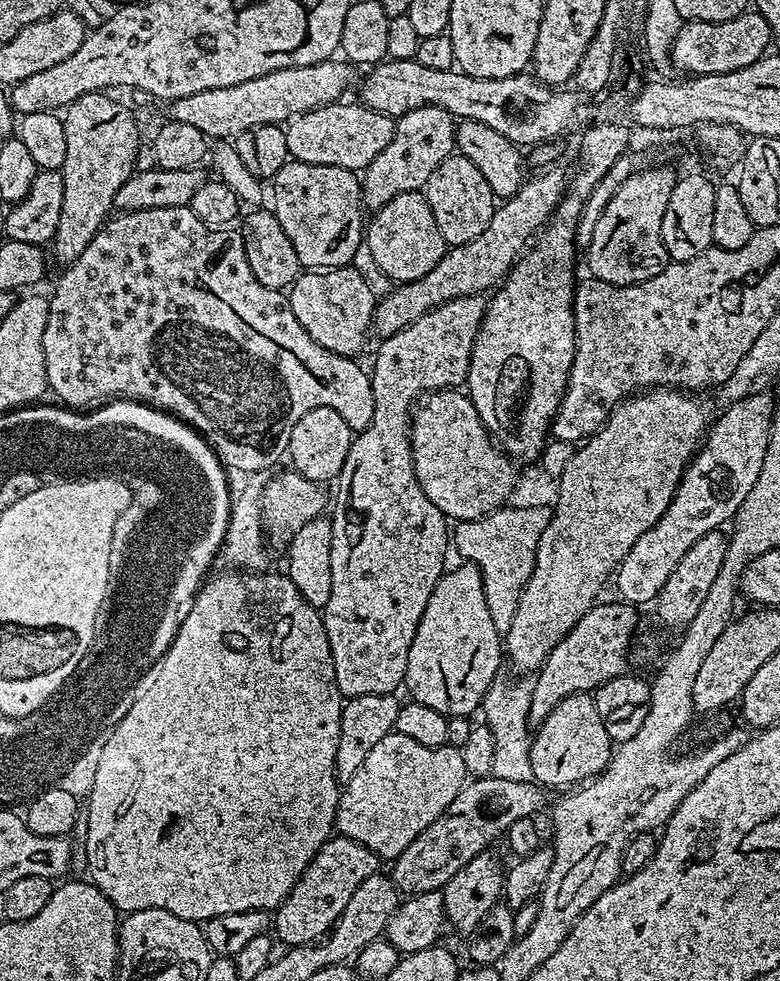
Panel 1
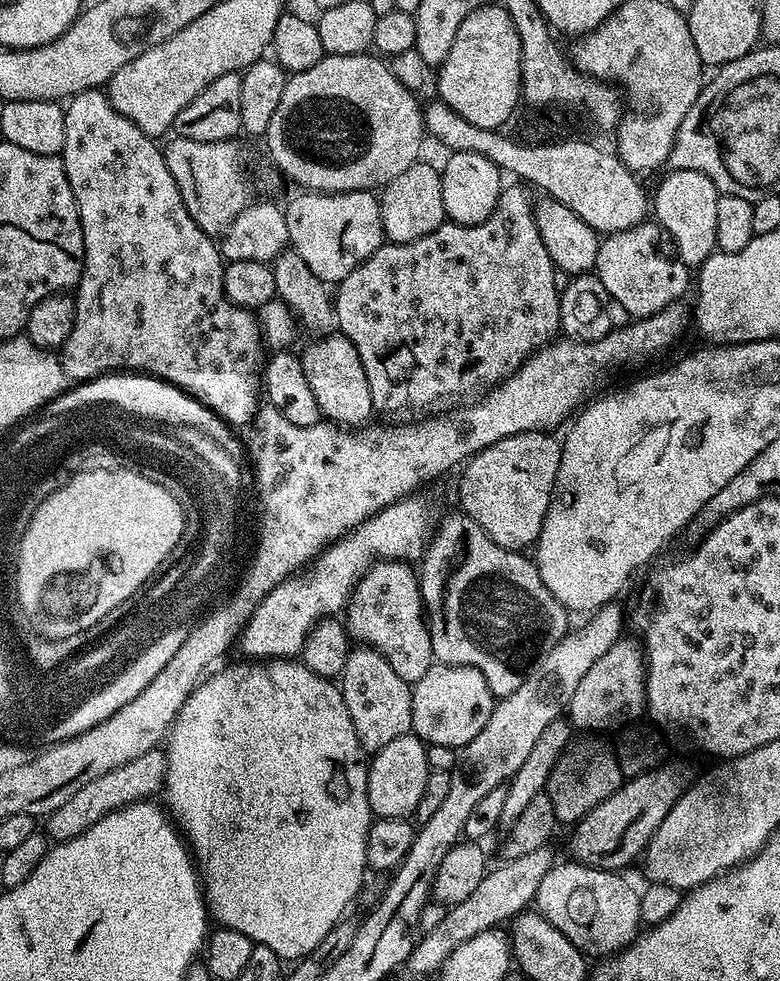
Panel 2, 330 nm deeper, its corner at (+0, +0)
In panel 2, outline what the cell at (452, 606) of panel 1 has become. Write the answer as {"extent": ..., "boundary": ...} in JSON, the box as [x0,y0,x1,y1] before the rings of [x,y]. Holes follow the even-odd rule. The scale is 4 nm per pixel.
{"extent":[412,663,494,750],"boundary":[[[433,663],[426,674],[412,689],[412,732],[424,741],[425,745],[437,744],[457,750],[472,741],[486,726],[494,707],[494,697],[486,678],[473,668],[453,664]]]}

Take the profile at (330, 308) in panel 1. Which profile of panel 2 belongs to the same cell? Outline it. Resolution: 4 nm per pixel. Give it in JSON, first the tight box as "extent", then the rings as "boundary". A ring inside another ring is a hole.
{"extent":[300,334,374,430],"boundary":[[[324,334],[312,341],[314,341],[313,344],[310,345],[305,352],[302,352],[300,356],[300,365],[306,374],[306,382],[310,382],[310,390],[314,390],[314,402],[318,402],[318,410],[320,411],[321,417],[323,417],[325,421],[331,422],[337,426],[343,426],[348,430],[356,430],[361,426],[367,425],[369,421],[371,421],[368,419],[373,419],[374,413],[372,410],[372,399],[370,398],[370,386],[366,382],[366,370],[362,370],[362,358],[358,358],[358,350],[354,350],[352,343],[339,334]]]}

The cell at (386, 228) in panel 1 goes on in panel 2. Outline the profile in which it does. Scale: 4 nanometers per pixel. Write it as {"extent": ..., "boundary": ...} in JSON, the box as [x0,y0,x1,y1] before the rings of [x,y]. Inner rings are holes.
{"extent":[379,162,445,244],"boundary":[[[417,162],[410,166],[410,170],[402,170],[402,174],[398,174],[398,178],[384,185],[379,193],[385,241],[393,244],[414,242],[445,224],[440,172],[437,165],[435,168],[432,164],[424,163]]]}

